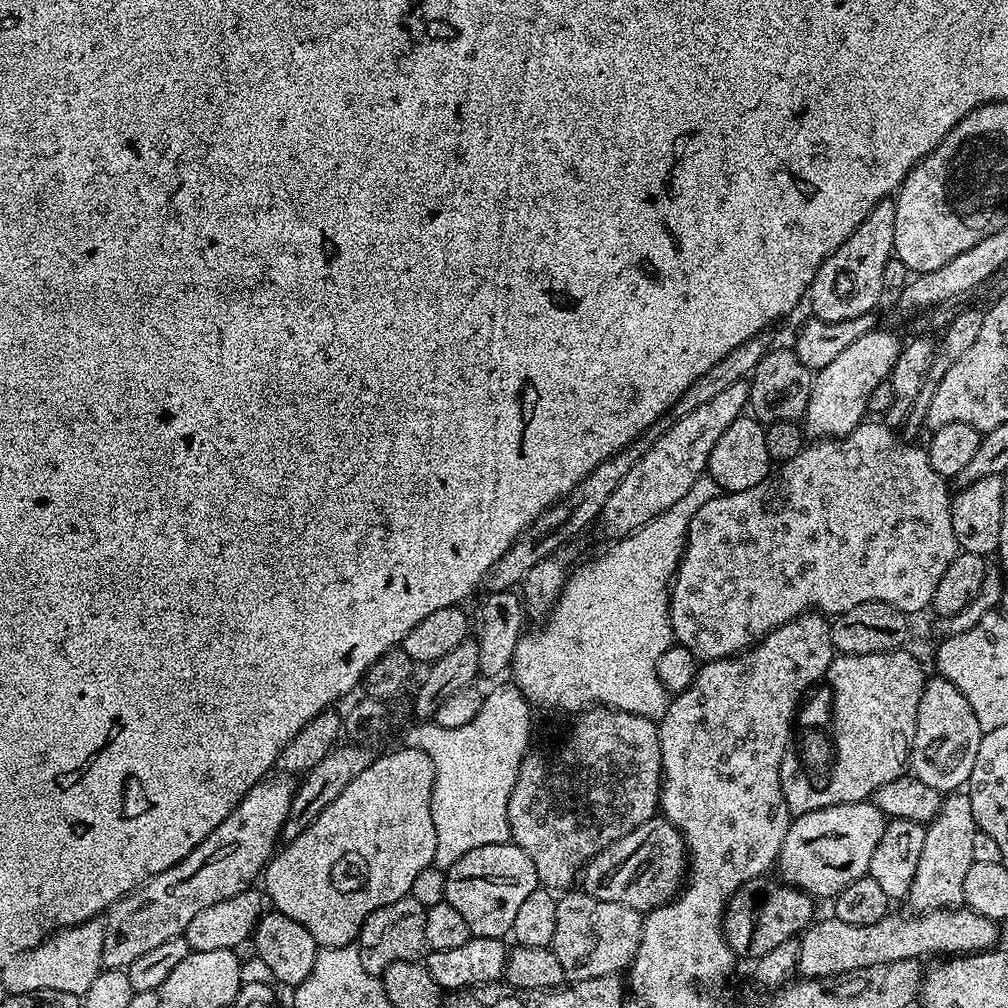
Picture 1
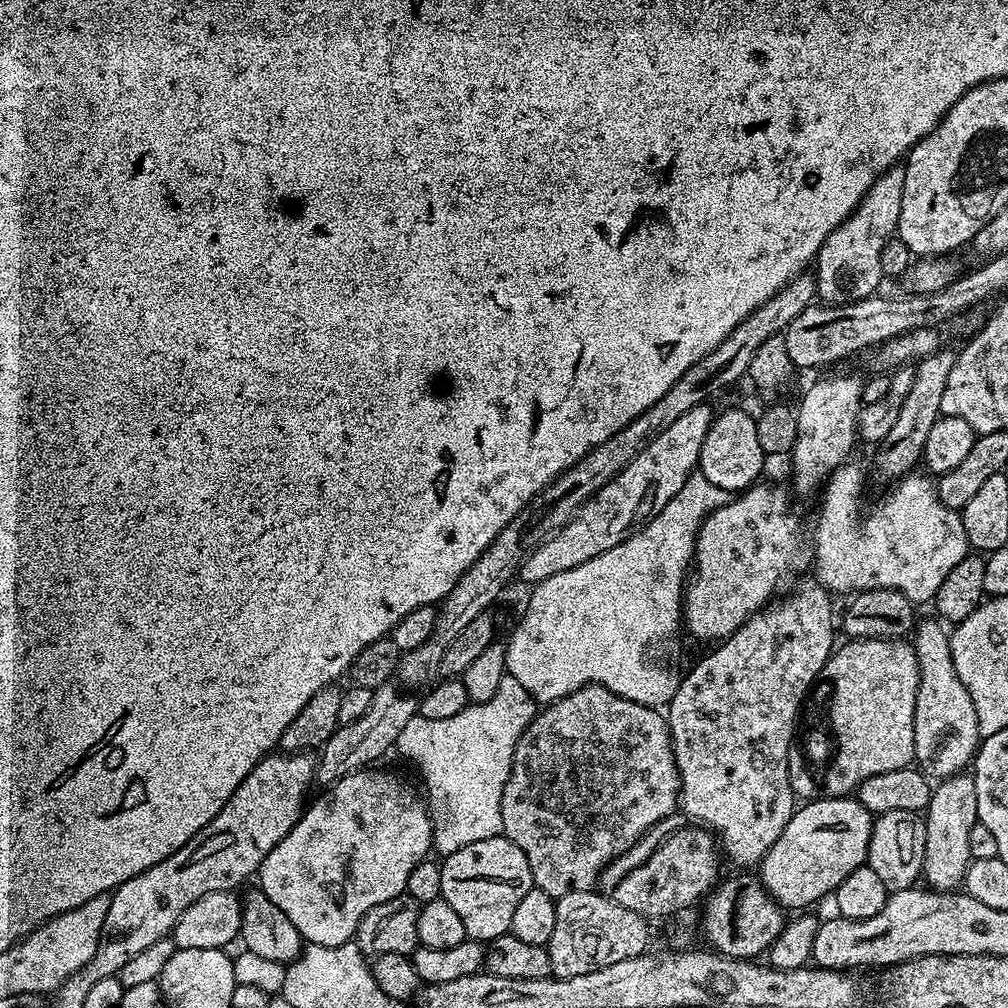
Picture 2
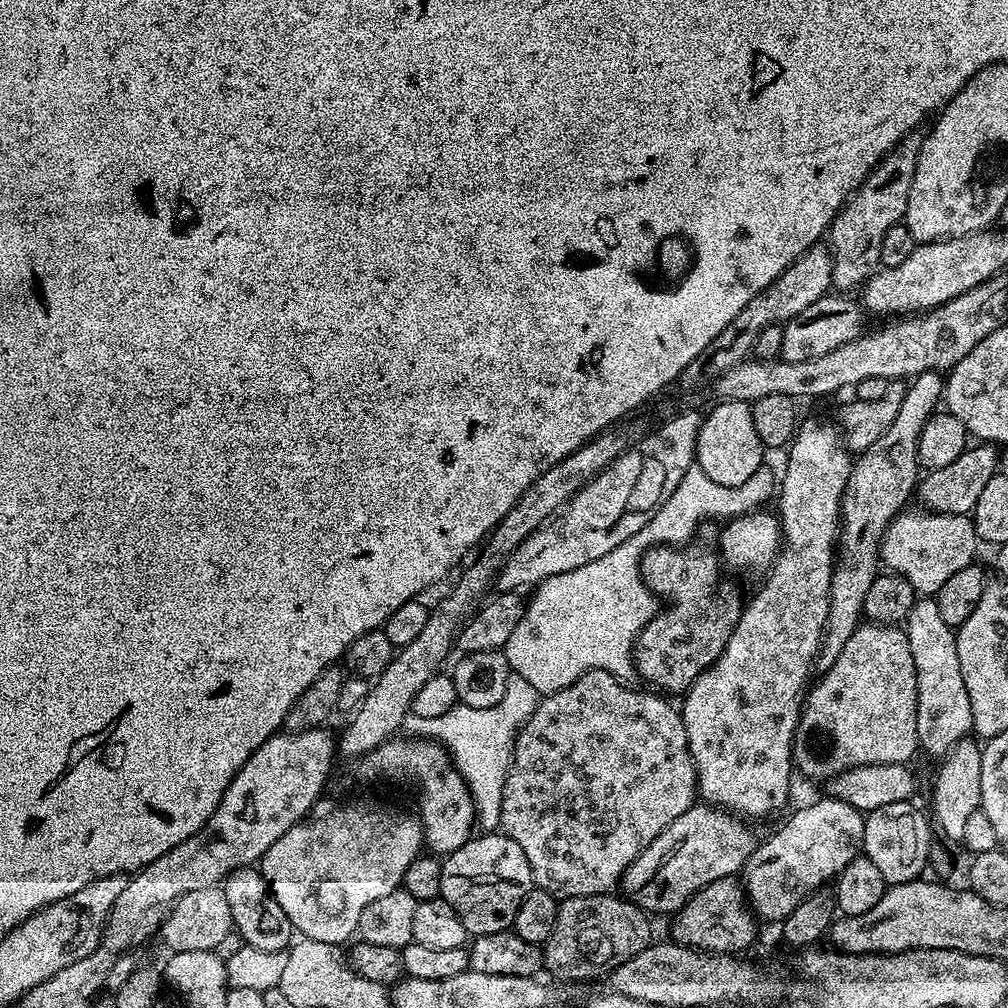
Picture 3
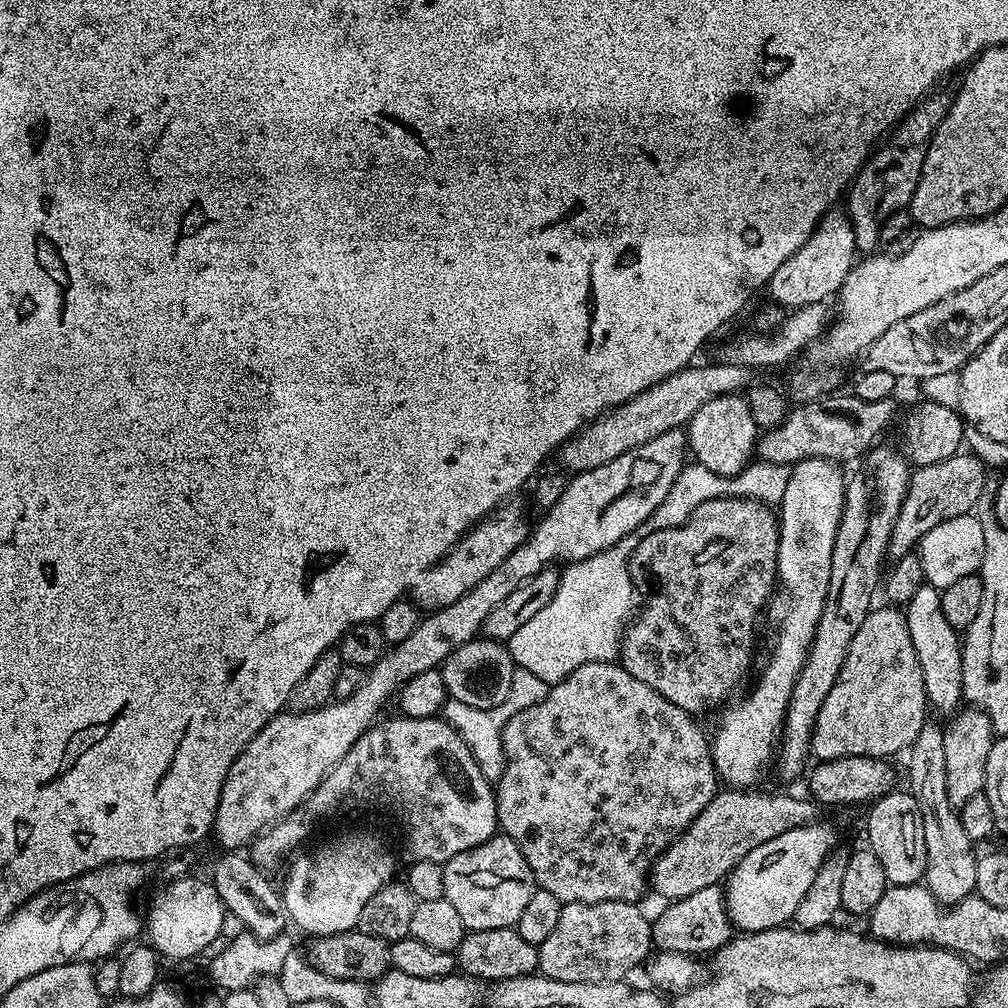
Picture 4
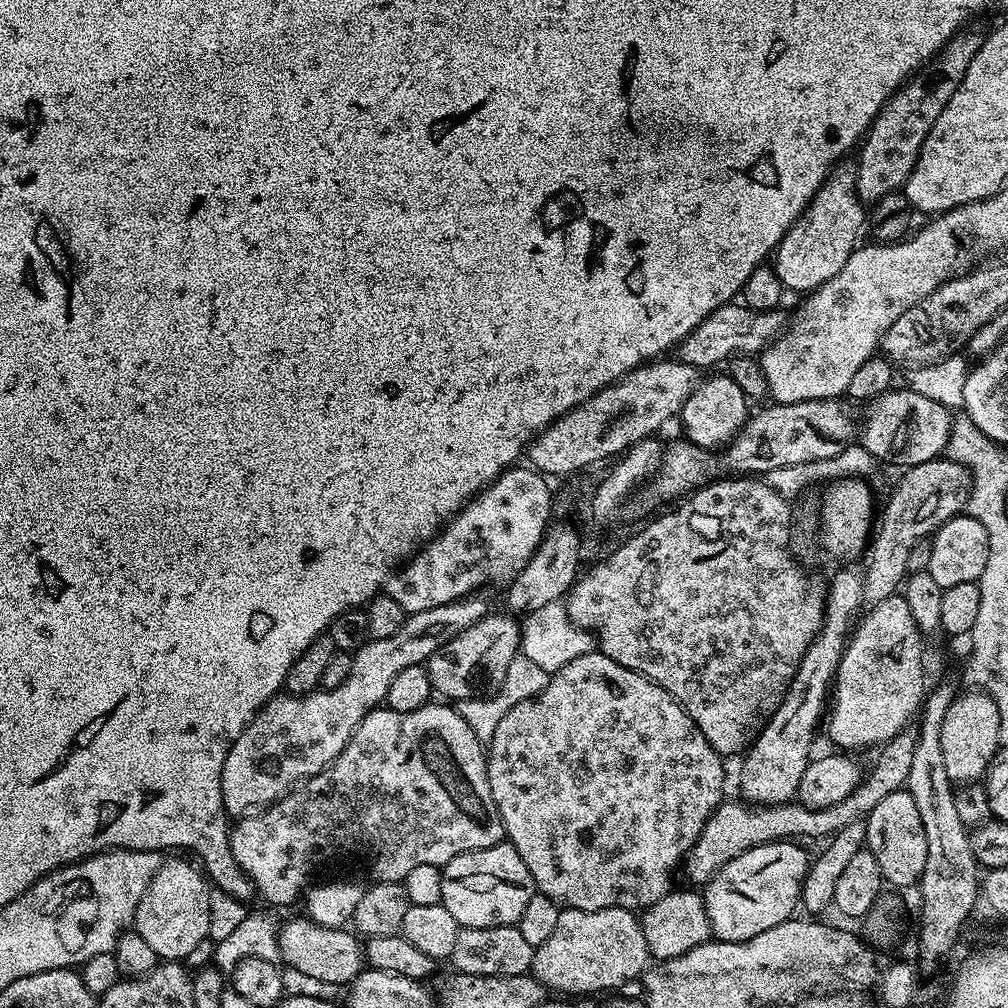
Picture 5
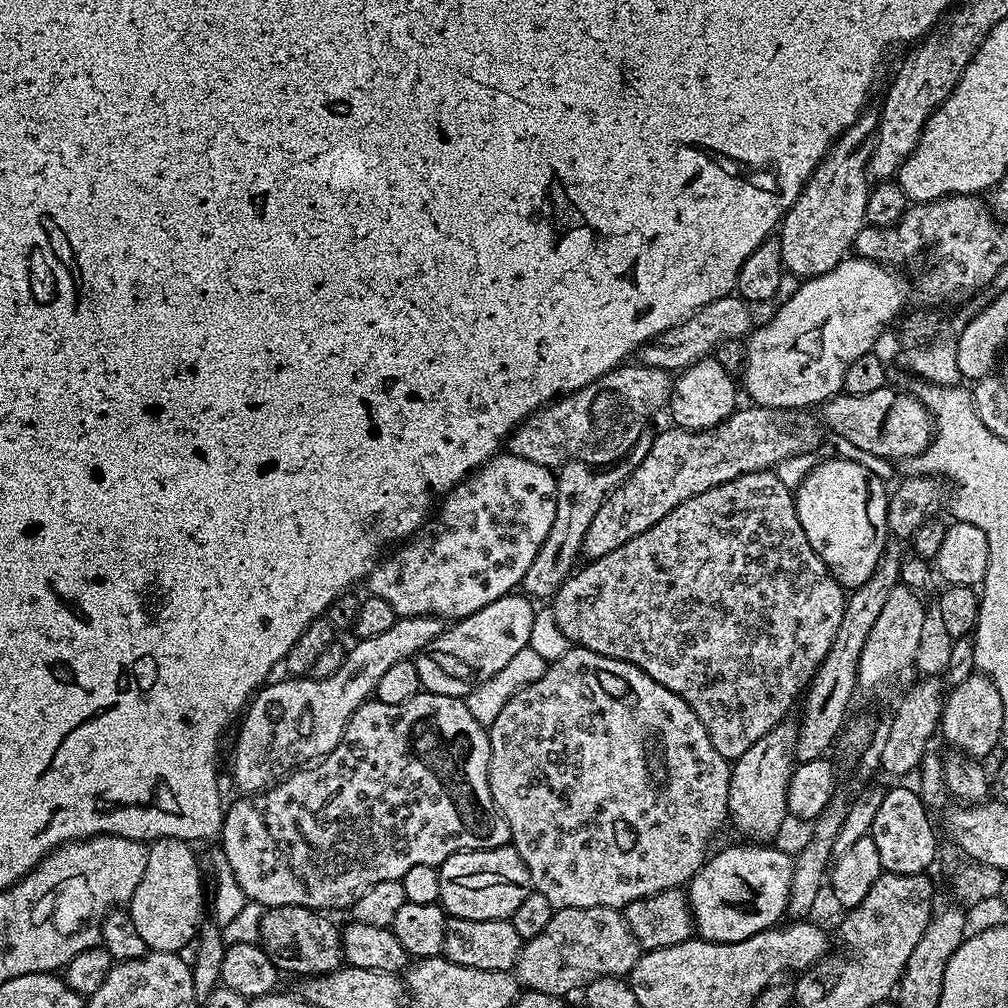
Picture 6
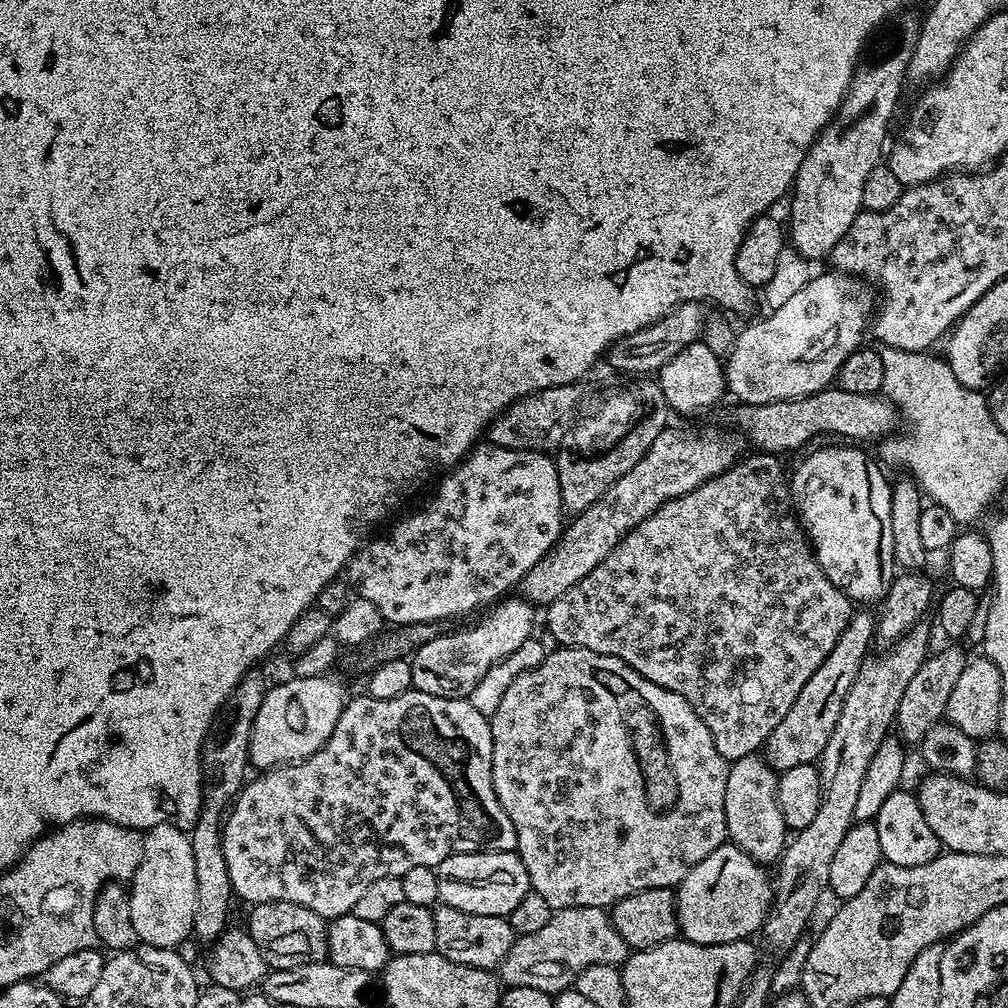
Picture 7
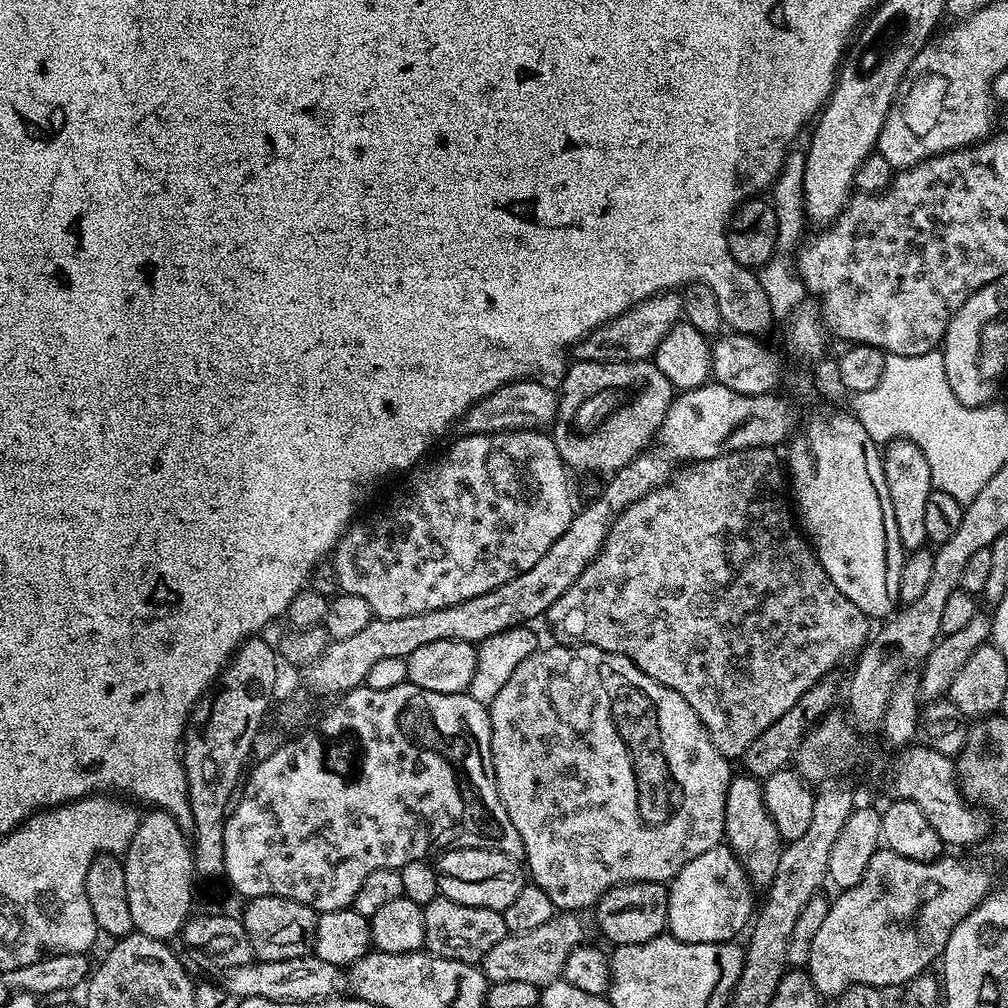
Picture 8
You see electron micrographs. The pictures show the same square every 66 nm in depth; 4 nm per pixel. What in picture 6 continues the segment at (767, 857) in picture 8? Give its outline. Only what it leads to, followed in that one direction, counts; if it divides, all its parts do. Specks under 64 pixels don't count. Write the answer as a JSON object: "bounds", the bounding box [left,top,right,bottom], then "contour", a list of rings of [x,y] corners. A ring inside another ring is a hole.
{"bounds":[728,723,797,842],"contour":[[[788,723],[775,724],[731,765],[728,815],[738,831],[745,832],[748,835],[745,837],[756,842],[771,841],[768,839],[779,833],[782,822],[790,815],[788,787],[794,771],[797,725]]]}

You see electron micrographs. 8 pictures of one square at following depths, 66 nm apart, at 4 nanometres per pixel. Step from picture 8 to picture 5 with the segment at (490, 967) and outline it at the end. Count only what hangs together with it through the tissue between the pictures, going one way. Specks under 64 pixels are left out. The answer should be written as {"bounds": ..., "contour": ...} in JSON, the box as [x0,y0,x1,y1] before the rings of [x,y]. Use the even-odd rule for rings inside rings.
{"bounds":[530,908,650,994],"contour":[[[566,908],[563,909],[560,913],[560,917],[558,918],[558,926],[554,926],[554,934],[550,934],[550,938],[546,938],[546,942],[542,942],[539,944],[538,947],[536,947],[532,953],[532,966],[530,969],[531,975],[535,976],[536,980],[539,982],[539,984],[543,984],[545,989],[552,990],[554,988],[556,991],[555,993],[558,994],[576,994],[572,992],[604,992],[607,990],[607,988],[620,988],[623,986],[623,984],[628,984],[631,982],[632,979],[639,977],[641,973],[645,971],[649,967],[650,964],[650,957],[648,954],[648,947],[646,946],[646,938],[642,938],[642,926],[640,925],[640,917],[637,915],[635,911],[629,910],[627,908],[603,908],[602,910],[590,910],[587,912],[586,910],[578,910],[577,908]]]}

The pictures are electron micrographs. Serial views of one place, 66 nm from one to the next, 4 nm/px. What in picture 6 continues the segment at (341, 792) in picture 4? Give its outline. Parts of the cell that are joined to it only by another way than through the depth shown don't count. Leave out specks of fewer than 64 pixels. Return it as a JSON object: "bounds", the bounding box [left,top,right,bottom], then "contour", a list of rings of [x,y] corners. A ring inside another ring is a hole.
{"bounds":[222,690,512,910],"contour":[[[422,690],[422,691],[420,691],[420,692],[419,692],[419,693],[418,693],[418,695],[416,695],[416,696],[415,696],[415,697],[414,697],[414,698],[410,698],[410,699],[409,699],[409,700],[407,700],[407,701],[406,701],[406,702],[398,702],[398,703],[397,703],[397,704],[387,704],[387,703],[386,703],[386,702],[382,702],[382,701],[381,701],[381,700],[377,700],[377,699],[375,699],[375,698],[370,698],[370,699],[369,699],[369,700],[367,700],[367,702],[366,702],[366,703],[364,703],[364,704],[363,704],[363,705],[362,705],[362,706],[358,706],[358,710],[354,710],[354,714],[353,714],[353,715],[352,715],[352,717],[351,717],[351,718],[350,718],[350,722],[349,722],[349,723],[348,723],[348,725],[347,725],[347,726],[346,726],[346,730],[345,730],[345,731],[344,731],[344,733],[343,733],[343,734],[342,734],[342,738],[341,738],[341,739],[340,739],[340,741],[339,741],[339,742],[338,742],[338,746],[334,746],[334,750],[333,750],[333,751],[332,751],[332,753],[330,753],[330,754],[329,754],[329,755],[328,755],[328,756],[325,756],[325,757],[324,757],[324,759],[323,759],[323,760],[317,760],[317,761],[315,761],[315,763],[313,763],[313,764],[312,764],[312,765],[311,765],[311,766],[305,766],[305,767],[303,767],[303,768],[301,768],[301,769],[299,769],[299,770],[297,770],[297,771],[295,771],[295,772],[293,772],[293,773],[291,773],[291,774],[289,774],[289,775],[287,775],[287,776],[285,776],[285,777],[284,777],[284,779],[283,779],[283,780],[281,780],[281,781],[280,781],[280,783],[279,783],[279,784],[274,784],[274,785],[272,785],[272,787],[271,787],[271,788],[266,788],[266,789],[264,789],[264,791],[262,791],[262,792],[258,792],[258,793],[255,793],[255,794],[244,794],[244,795],[241,795],[241,796],[240,796],[240,797],[239,797],[239,798],[240,798],[240,799],[241,799],[241,800],[236,800],[236,801],[234,801],[234,802],[233,802],[233,804],[232,804],[232,805],[231,805],[231,804],[230,804],[230,803],[229,803],[229,804],[228,804],[228,805],[227,805],[227,808],[226,808],[226,811],[225,811],[225,813],[224,813],[224,826],[223,826],[223,829],[222,829],[222,847],[223,847],[223,849],[224,849],[224,852],[225,852],[225,856],[226,856],[226,859],[227,859],[227,861],[228,861],[228,862],[229,862],[229,864],[230,864],[230,868],[231,868],[231,869],[232,869],[232,871],[233,871],[233,874],[234,874],[234,878],[236,878],[236,879],[237,879],[237,882],[238,882],[238,884],[239,884],[239,885],[240,885],[240,887],[241,887],[241,888],[242,888],[242,890],[243,890],[243,891],[244,891],[244,892],[245,892],[245,894],[246,894],[246,896],[247,896],[247,899],[248,899],[248,900],[249,900],[249,901],[252,901],[252,902],[254,902],[254,903],[260,903],[260,904],[261,904],[261,906],[263,906],[263,908],[265,908],[265,909],[266,909],[266,910],[267,910],[267,909],[269,909],[269,908],[277,908],[277,907],[278,907],[278,906],[302,906],[302,907],[303,907],[303,908],[315,908],[315,909],[317,909],[317,910],[329,910],[329,909],[328,909],[328,908],[344,908],[344,910],[348,910],[348,909],[351,909],[351,907],[352,907],[352,905],[353,905],[353,904],[355,904],[355,902],[356,902],[356,900],[357,900],[357,899],[358,899],[358,898],[362,898],[362,894],[366,894],[366,890],[370,890],[370,886],[378,886],[378,882],[386,882],[386,881],[387,881],[387,880],[398,880],[398,881],[400,881],[400,879],[401,879],[401,878],[403,878],[403,876],[404,876],[404,875],[405,875],[405,874],[406,874],[406,870],[410,870],[410,869],[412,869],[412,868],[413,868],[413,867],[414,867],[414,866],[438,866],[438,865],[440,865],[440,864],[441,864],[441,863],[442,863],[442,862],[446,862],[446,858],[450,858],[450,857],[451,857],[451,856],[453,856],[453,855],[454,855],[454,853],[456,853],[456,852],[477,852],[477,851],[478,851],[478,850],[490,850],[490,849],[491,849],[491,848],[503,848],[503,847],[505,847],[505,845],[507,845],[507,844],[508,844],[508,843],[509,843],[509,841],[511,841],[511,838],[512,838],[512,835],[511,835],[511,834],[510,834],[510,826],[509,826],[509,825],[508,825],[508,823],[507,823],[507,822],[506,822],[506,818],[505,818],[505,817],[504,817],[504,815],[502,815],[502,813],[500,813],[500,811],[499,811],[499,810],[498,810],[498,806],[497,806],[497,805],[496,805],[496,803],[495,803],[495,802],[494,802],[494,798],[493,798],[493,797],[492,797],[492,795],[491,795],[491,794],[490,794],[490,786],[489,786],[489,785],[488,785],[488,763],[489,763],[489,762],[490,762],[490,742],[489,742],[489,741],[488,741],[488,728],[487,728],[487,727],[485,727],[485,725],[482,725],[482,724],[480,724],[480,722],[479,722],[479,720],[477,720],[477,719],[476,719],[476,718],[474,718],[474,715],[472,715],[472,714],[470,714],[470,710],[468,710],[468,709],[467,709],[467,706],[466,706],[466,704],[465,704],[465,701],[464,701],[464,700],[463,700],[463,699],[461,699],[461,697],[459,697],[459,696],[443,696],[443,695],[442,695],[442,694],[434,694],[434,693],[433,693],[433,692],[425,692],[425,691],[423,691],[423,690]],[[334,792],[344,792],[344,794],[346,794],[346,826],[296,826],[296,824],[298,824],[298,812],[310,812],[310,808],[314,808],[314,806],[318,806],[318,804],[320,804],[320,802],[322,802],[322,800],[316,800],[316,794],[334,794]]]}

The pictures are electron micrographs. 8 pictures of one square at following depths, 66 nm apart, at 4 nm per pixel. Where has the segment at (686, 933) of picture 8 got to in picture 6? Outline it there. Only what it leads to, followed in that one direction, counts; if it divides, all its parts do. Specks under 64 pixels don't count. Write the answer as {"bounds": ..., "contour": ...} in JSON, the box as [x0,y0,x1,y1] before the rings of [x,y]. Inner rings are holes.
{"bounds":[686,842,793,944],"contour":[[[744,842],[748,844],[736,844],[733,848],[724,848],[720,853],[709,855],[705,859],[703,866],[698,869],[692,876],[691,880],[686,885],[688,893],[688,904],[692,908],[692,923],[695,931],[698,933],[699,939],[712,940],[715,944],[733,944],[734,942],[742,942],[746,938],[750,938],[759,932],[765,932],[768,928],[775,928],[781,923],[780,919],[785,919],[788,910],[788,895],[790,894],[790,882],[792,881],[792,862],[793,857],[785,852],[783,847],[776,846],[776,848],[768,848],[772,846],[765,846],[763,843]]]}

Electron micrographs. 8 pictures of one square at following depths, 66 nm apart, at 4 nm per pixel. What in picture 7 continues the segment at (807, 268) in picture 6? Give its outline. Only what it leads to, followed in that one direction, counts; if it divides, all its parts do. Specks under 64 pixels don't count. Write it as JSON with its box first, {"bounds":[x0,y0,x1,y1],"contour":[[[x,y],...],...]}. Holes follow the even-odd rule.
{"bounds":[790,14,920,262],"contour":[[[912,14],[895,17],[896,25],[888,32],[884,52],[874,53],[872,65],[865,72],[864,69],[857,71],[852,77],[852,84],[836,116],[817,136],[806,158],[802,158],[802,166],[790,193],[790,244],[809,262],[823,256],[824,259],[831,257],[834,246],[838,246],[856,215],[862,211],[862,186],[866,186],[870,170],[874,170],[885,155],[884,139],[900,100],[900,87],[906,84],[910,58],[920,33],[920,20],[908,15]]]}

